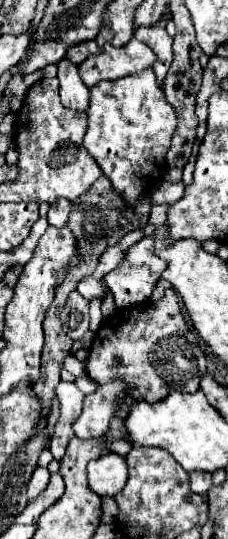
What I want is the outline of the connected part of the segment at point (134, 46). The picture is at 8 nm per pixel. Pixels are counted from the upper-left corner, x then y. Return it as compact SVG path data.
M133 38L121 48L105 44L105 48L97 56L89 56L89 60L79 64L79 74L83 82L91 88L101 80L117 80L153 64L155 54L143 42Z

